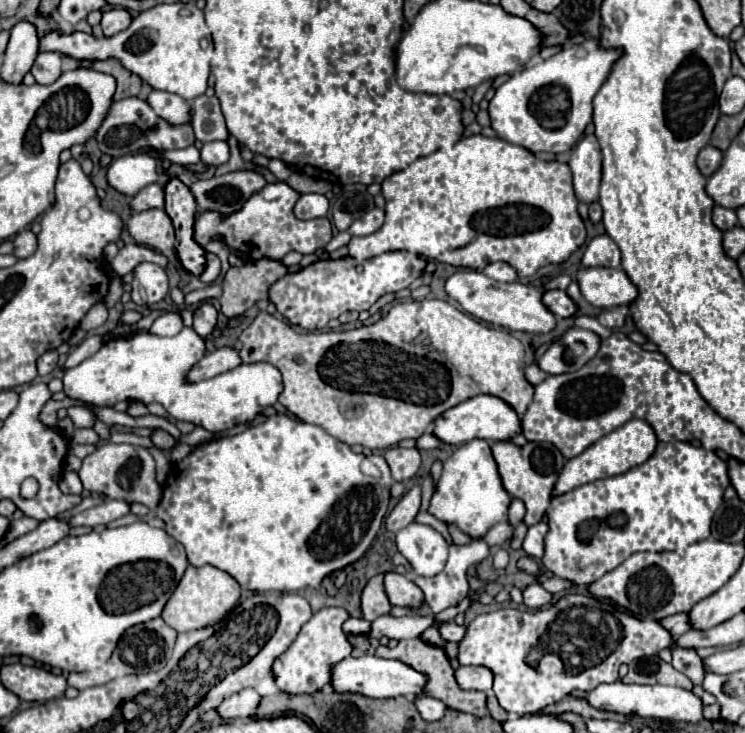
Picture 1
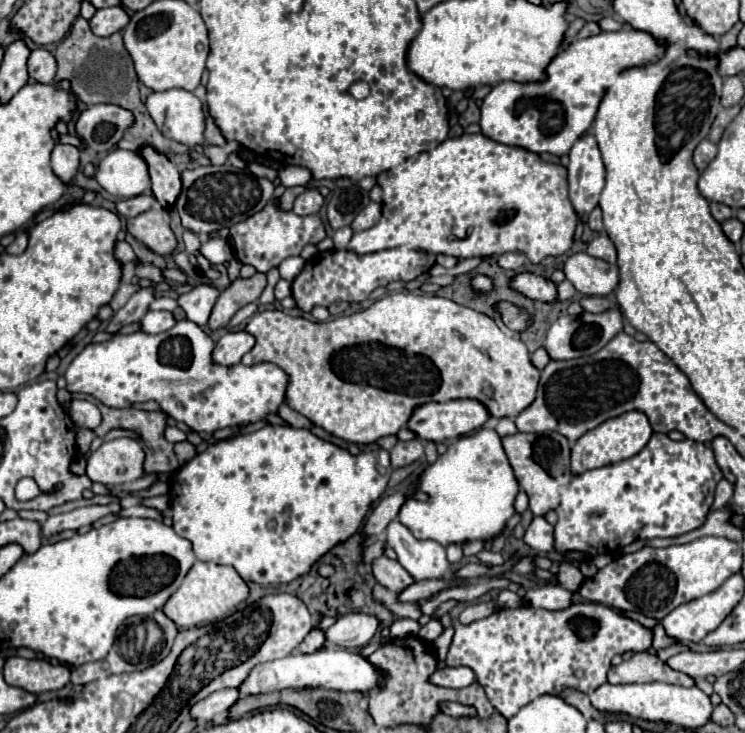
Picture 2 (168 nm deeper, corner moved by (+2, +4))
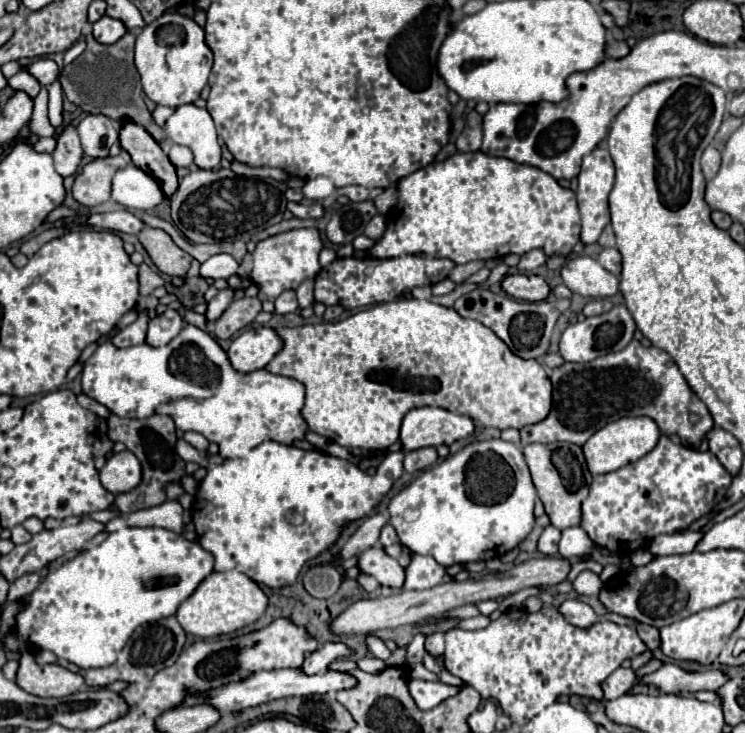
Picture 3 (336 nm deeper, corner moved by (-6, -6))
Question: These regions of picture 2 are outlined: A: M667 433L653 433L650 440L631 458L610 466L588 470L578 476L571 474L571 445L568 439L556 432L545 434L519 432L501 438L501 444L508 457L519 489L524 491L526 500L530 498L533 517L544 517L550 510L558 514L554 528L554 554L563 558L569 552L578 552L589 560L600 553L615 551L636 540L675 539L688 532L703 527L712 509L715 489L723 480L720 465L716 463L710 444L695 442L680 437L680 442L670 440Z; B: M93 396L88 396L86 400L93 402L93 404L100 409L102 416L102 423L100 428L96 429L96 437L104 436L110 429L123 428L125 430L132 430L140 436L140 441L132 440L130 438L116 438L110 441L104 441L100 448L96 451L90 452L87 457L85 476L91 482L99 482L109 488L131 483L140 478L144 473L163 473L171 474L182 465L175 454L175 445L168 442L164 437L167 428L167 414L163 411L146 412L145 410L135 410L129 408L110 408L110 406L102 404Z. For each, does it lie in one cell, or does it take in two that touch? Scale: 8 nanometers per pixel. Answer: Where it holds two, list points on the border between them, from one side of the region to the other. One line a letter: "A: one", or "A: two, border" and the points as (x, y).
A: two, border (573, 477), (562, 493), (555, 509)
B: two, border (140, 441), (144, 452), (143, 469), (145, 472)

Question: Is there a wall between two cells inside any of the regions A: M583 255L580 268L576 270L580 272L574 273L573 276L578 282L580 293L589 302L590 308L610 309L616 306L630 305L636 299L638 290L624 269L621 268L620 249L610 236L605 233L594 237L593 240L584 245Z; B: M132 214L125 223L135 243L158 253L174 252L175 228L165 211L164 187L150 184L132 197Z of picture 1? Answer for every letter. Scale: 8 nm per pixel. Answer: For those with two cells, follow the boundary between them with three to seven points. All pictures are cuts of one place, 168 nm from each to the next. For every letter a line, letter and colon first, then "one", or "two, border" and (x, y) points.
A: two, border (620, 267), (583, 266), (580, 268)
B: two, border (164, 209), (151, 207), (132, 213)

